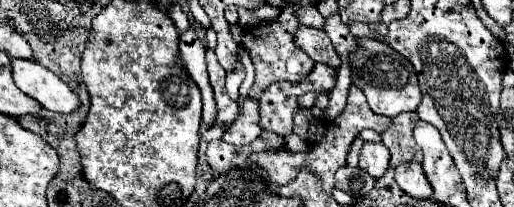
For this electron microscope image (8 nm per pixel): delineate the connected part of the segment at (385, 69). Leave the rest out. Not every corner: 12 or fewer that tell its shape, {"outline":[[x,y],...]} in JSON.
{"outline":[[361,39],[351,83],[373,113],[421,103],[417,73],[387,43]]}

